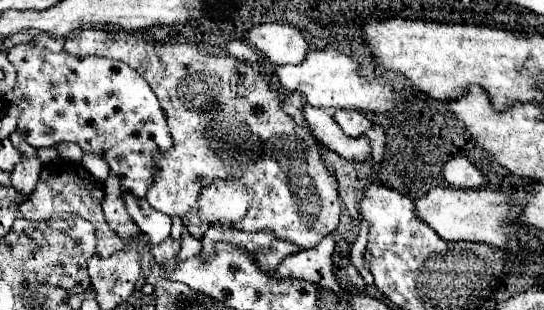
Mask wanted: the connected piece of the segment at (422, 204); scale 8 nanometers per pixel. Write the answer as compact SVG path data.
M432 188L428 194L414 200L416 216L428 224L444 242L484 242L492 246L508 244L508 210L510 196L492 190L458 190L458 188Z

